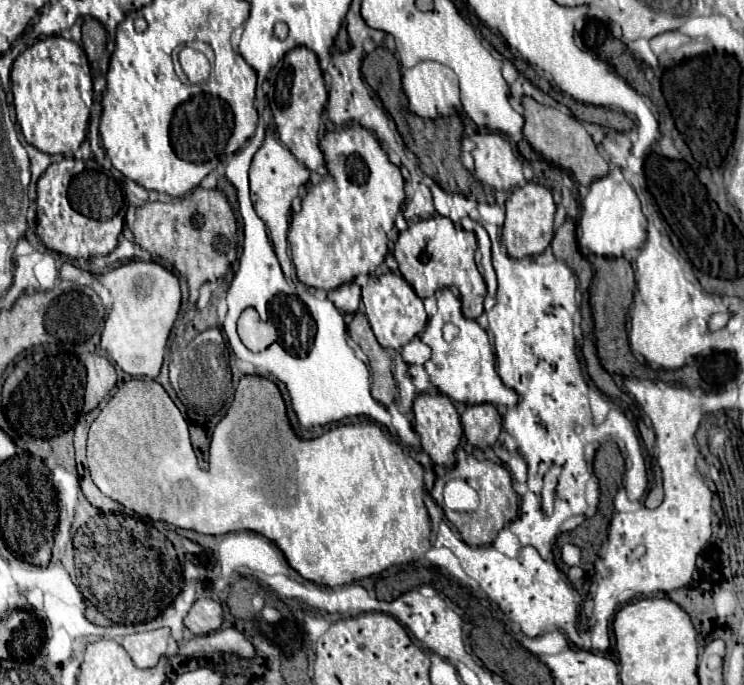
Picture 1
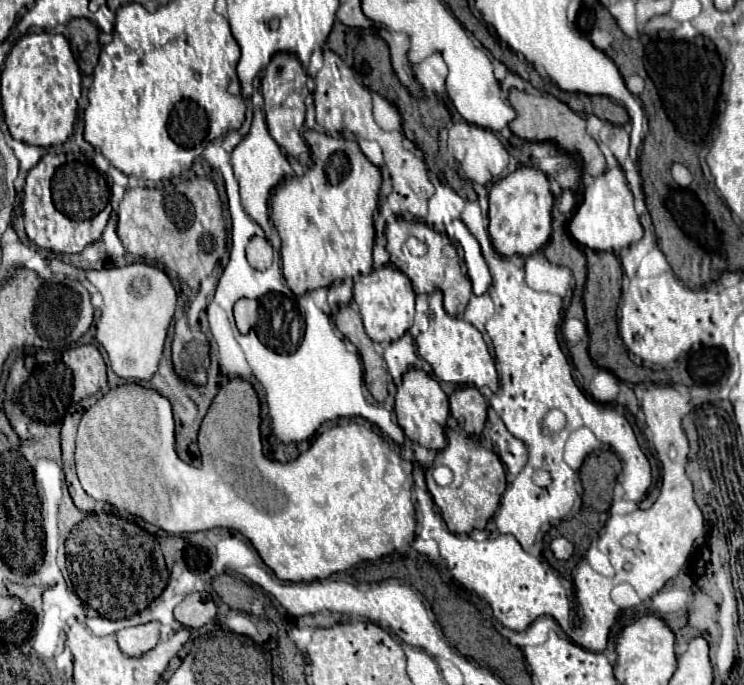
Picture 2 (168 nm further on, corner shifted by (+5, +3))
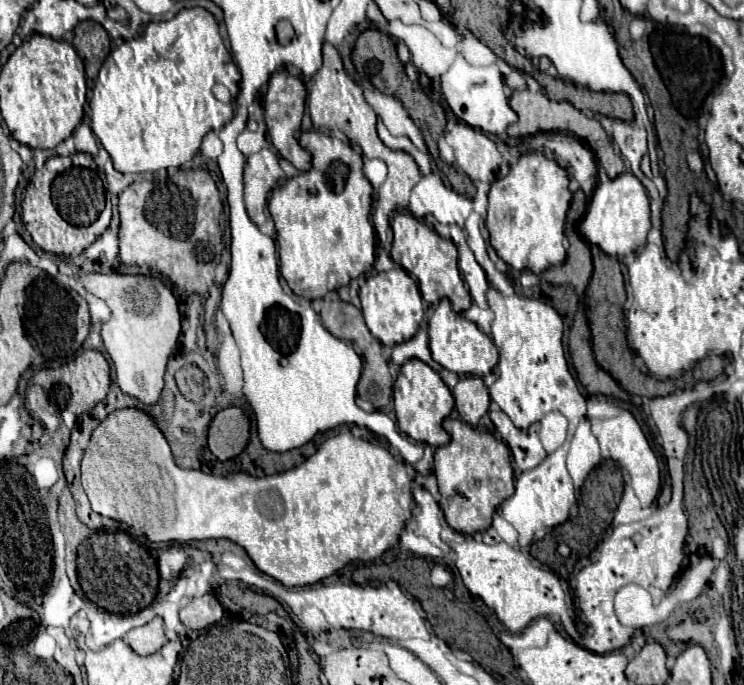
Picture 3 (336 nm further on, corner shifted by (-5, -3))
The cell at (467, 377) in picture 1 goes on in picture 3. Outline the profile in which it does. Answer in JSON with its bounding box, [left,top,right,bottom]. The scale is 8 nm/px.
[428,298,498,376]

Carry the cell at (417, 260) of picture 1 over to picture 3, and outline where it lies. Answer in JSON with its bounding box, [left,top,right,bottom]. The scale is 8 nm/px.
[390,212,472,312]

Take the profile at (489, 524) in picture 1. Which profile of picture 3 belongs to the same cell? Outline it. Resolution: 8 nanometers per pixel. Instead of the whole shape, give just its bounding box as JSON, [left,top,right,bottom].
[434,418,514,534]

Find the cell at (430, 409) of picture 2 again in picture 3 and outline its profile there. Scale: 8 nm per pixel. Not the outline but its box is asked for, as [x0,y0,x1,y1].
[394,358,454,446]

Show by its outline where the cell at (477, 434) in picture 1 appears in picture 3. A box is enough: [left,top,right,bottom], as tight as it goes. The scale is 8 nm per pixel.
[454,376,490,424]

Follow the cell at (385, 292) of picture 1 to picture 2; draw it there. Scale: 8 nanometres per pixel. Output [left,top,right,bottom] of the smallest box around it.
[354,266,414,344]

